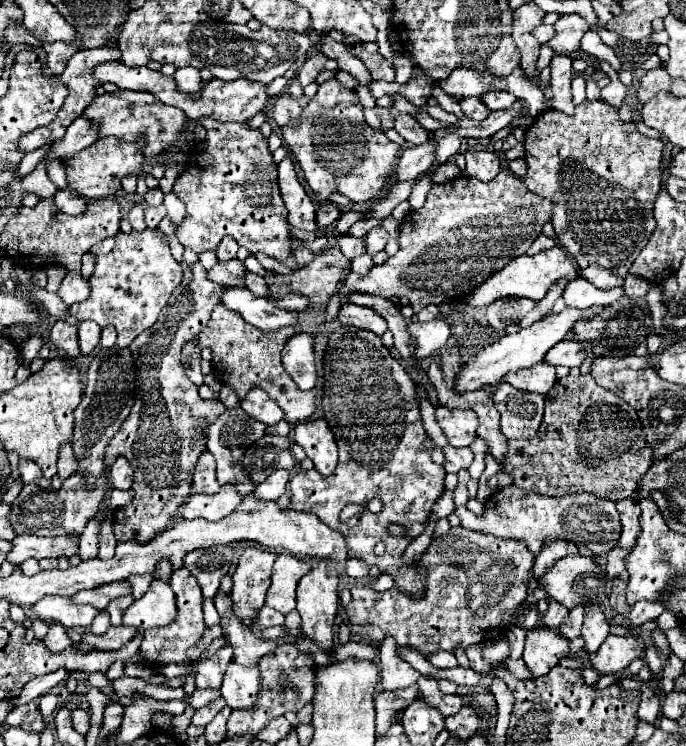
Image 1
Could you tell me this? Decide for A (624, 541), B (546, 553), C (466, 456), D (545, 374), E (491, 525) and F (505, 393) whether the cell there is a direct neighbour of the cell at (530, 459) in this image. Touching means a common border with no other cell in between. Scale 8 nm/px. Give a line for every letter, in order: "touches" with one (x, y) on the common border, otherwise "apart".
A: touches (623, 498)
B: apart
C: apart
D: touches (550, 388)
E: touches (564, 495)
F: touches (537, 428)

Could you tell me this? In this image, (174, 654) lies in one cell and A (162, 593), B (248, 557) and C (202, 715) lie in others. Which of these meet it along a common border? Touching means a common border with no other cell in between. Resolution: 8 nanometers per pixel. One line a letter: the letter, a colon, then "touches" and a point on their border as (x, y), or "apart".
A: touches (175, 610)
B: apart
C: apart

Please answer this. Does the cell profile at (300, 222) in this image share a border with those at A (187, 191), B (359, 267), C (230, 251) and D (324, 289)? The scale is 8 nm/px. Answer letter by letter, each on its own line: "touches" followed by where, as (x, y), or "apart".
A: touches (280, 196)
B: apart
C: apart
D: apart

